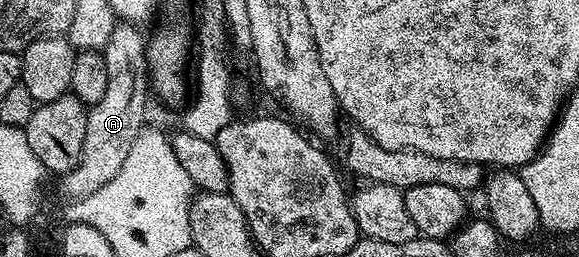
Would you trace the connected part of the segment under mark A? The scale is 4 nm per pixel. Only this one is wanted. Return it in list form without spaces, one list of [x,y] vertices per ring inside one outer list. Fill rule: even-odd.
[[[117,22],[110,41],[102,49],[107,71],[106,92],[87,110],[86,134],[79,161],[61,176],[62,191],[68,199],[84,198],[106,185],[120,170],[132,142],[145,124],[148,95],[150,99],[149,65],[147,40],[139,31],[135,24]]]

